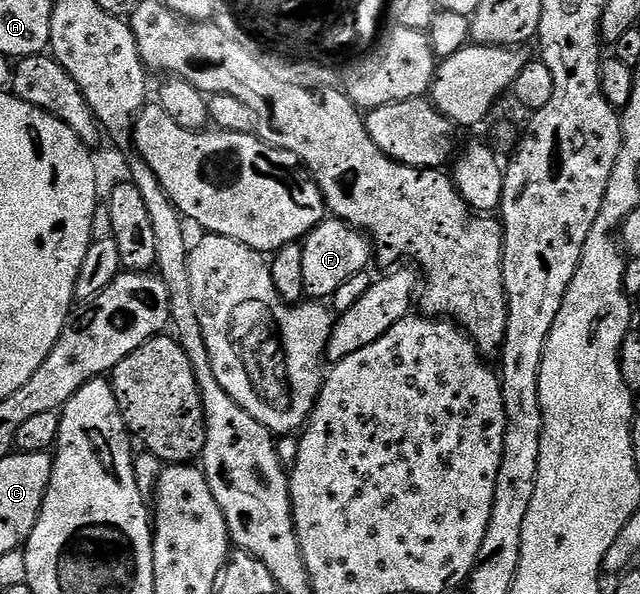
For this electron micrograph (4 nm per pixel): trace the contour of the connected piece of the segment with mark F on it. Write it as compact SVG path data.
M324 220L302 239L303 267L307 298L311 300L334 299L337 288L349 280L349 276L362 274L373 262L373 243L362 230L351 226L348 222Z

